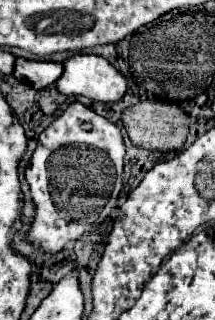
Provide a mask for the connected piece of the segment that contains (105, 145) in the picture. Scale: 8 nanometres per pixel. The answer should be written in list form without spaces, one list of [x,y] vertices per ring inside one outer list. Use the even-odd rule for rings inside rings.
[[[80,101],[70,103],[68,109],[42,131],[30,167],[26,169],[26,181],[36,203],[36,217],[28,241],[38,243],[46,253],[58,253],[68,241],[98,227],[116,207],[122,189],[122,159],[122,131]]]

